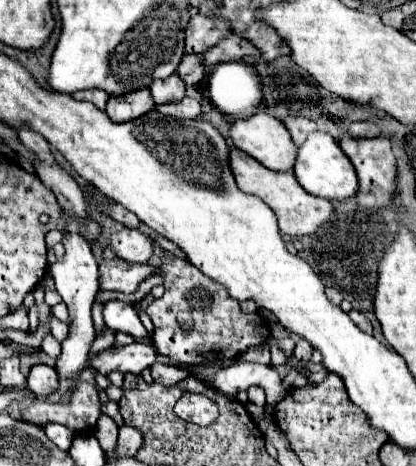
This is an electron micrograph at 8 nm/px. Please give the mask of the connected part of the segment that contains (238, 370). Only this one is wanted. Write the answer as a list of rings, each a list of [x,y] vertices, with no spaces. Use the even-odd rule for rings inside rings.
[[[236,361],[230,367],[220,369],[212,379],[206,379],[206,385],[230,397],[236,397],[240,391],[246,391],[250,385],[260,385],[266,391],[266,403],[268,403],[268,393],[276,399],[276,403],[286,395],[282,387],[282,379],[274,371],[274,367],[260,363],[246,363],[246,361]]]

